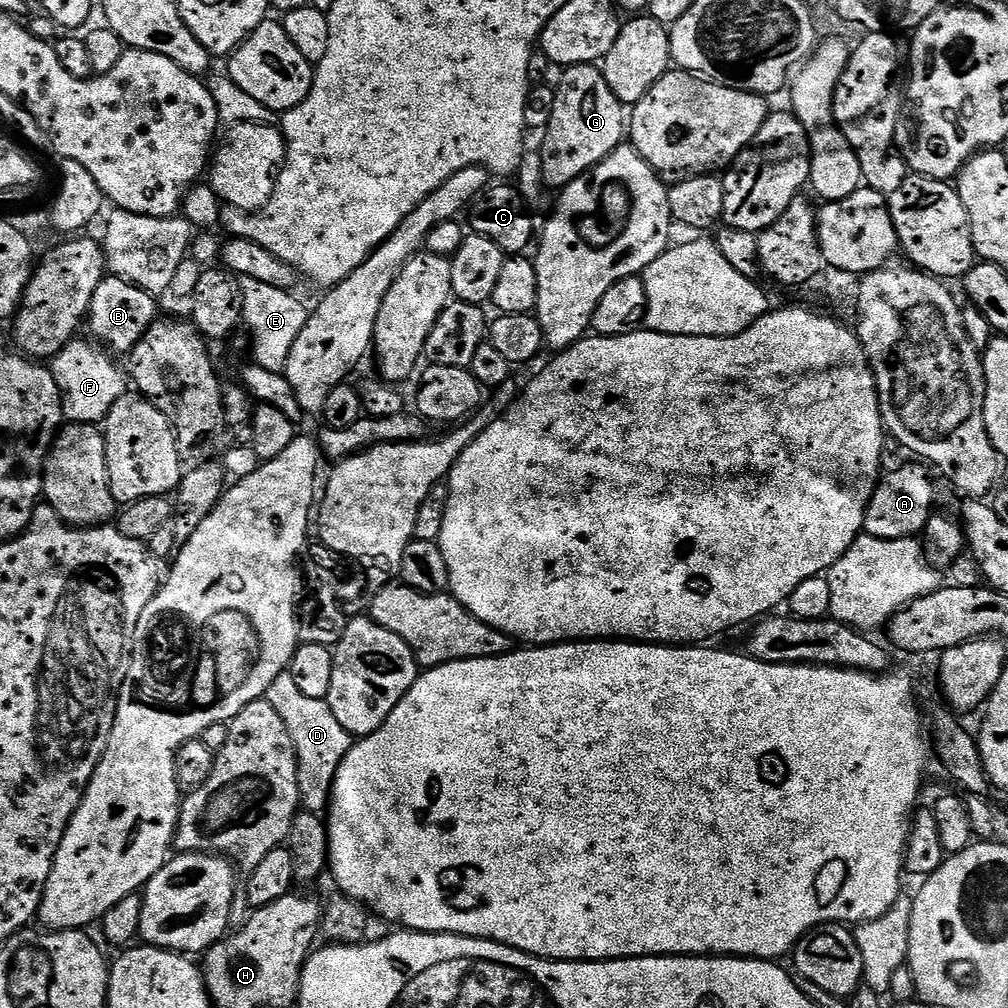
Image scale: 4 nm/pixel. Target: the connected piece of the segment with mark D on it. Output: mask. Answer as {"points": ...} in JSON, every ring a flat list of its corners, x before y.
{"points":[[290,670,274,678,266,698,270,706,278,710,282,722,286,722,286,730,290,730,290,738,294,742,301,809,305,812,323,813,332,798,338,768,352,749,354,738,344,729,342,722,334,718,334,710,330,710,327,700,310,698,298,690,298,682,294,682,294,674]]}

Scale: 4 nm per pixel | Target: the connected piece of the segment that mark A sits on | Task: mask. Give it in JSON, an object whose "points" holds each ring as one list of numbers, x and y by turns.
{"points":[[912,463,916,464,904,464,881,475,864,519,865,533,878,539,910,539,923,533,928,519,934,514,936,484,932,481,933,473,923,463]]}

